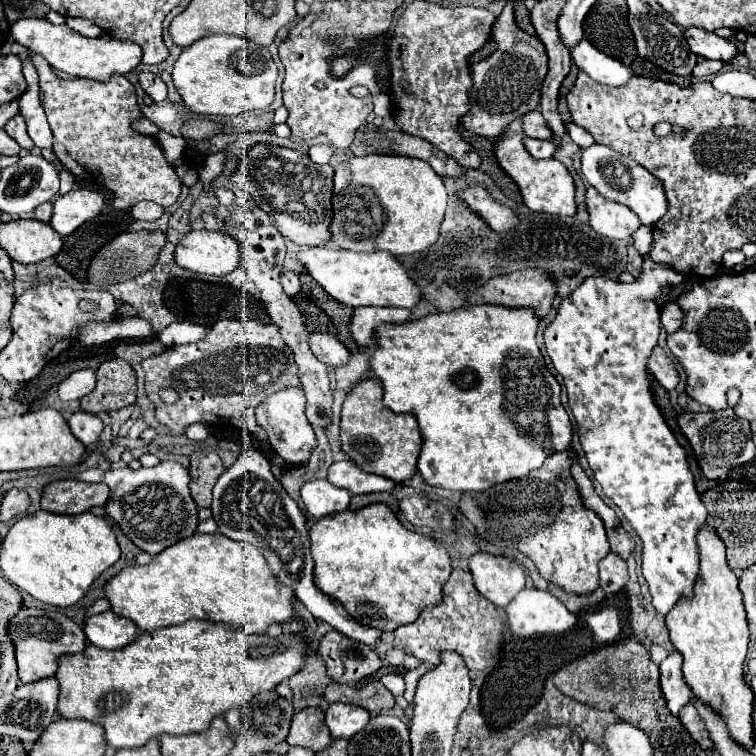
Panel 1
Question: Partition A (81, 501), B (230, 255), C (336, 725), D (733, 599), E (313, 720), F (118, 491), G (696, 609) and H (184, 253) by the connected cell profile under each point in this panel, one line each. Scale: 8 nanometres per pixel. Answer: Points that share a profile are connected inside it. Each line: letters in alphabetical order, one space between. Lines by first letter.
A
B H
C
D G
E
F

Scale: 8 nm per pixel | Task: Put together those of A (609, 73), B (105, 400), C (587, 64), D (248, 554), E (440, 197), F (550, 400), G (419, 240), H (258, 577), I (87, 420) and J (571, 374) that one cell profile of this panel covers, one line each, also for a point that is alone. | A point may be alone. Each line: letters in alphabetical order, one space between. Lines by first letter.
A C
B
D H
E G
F
I
J

